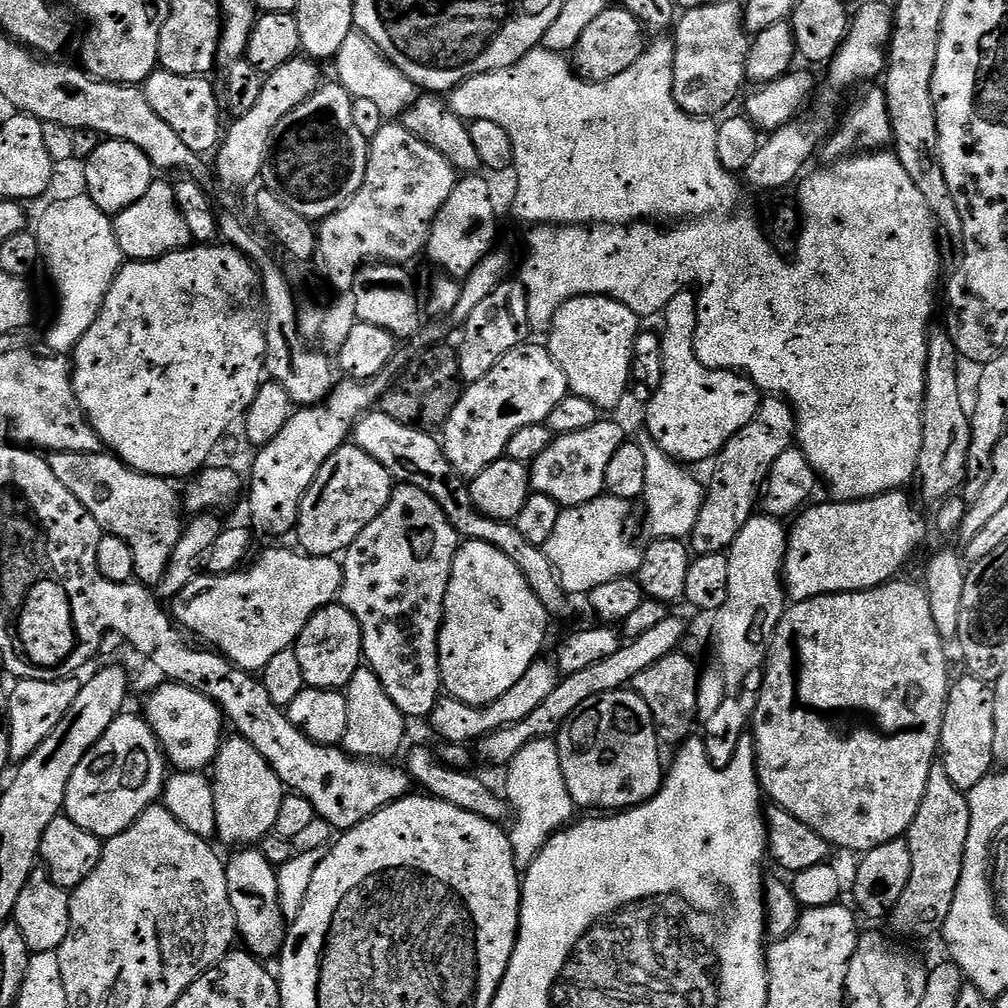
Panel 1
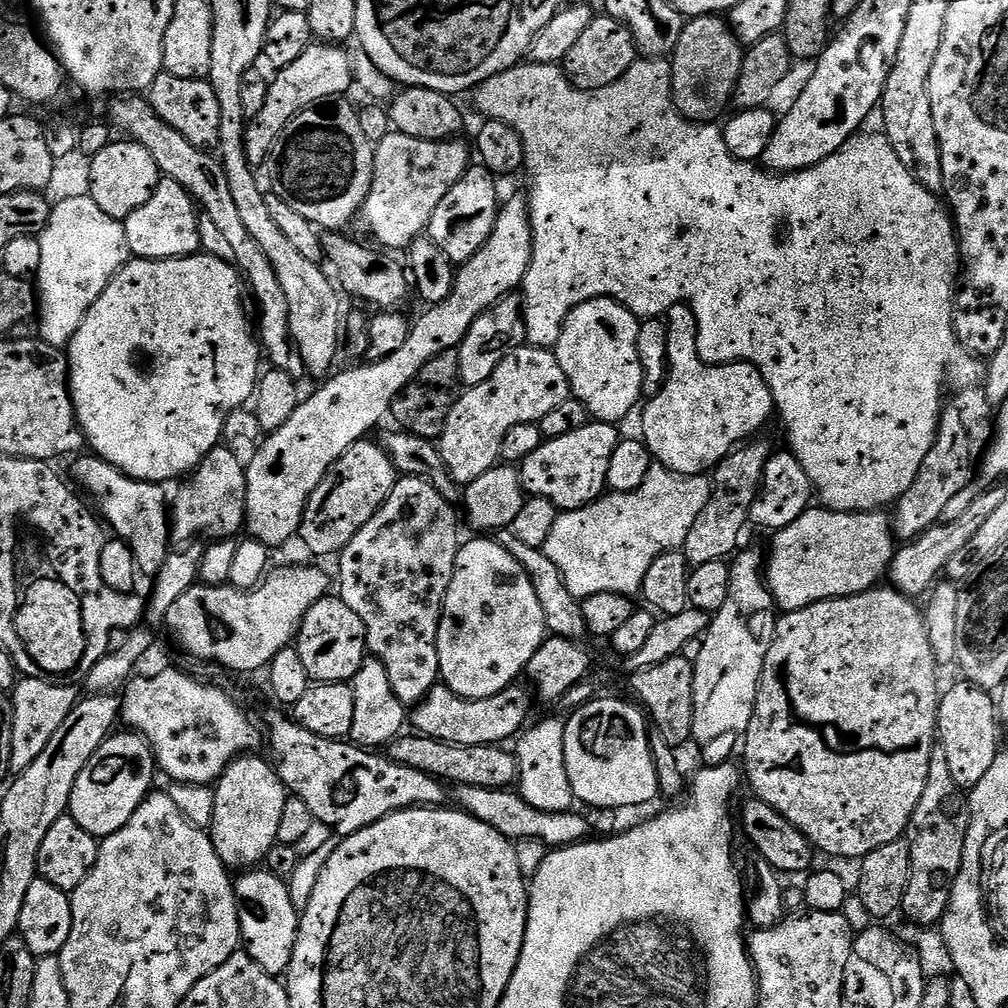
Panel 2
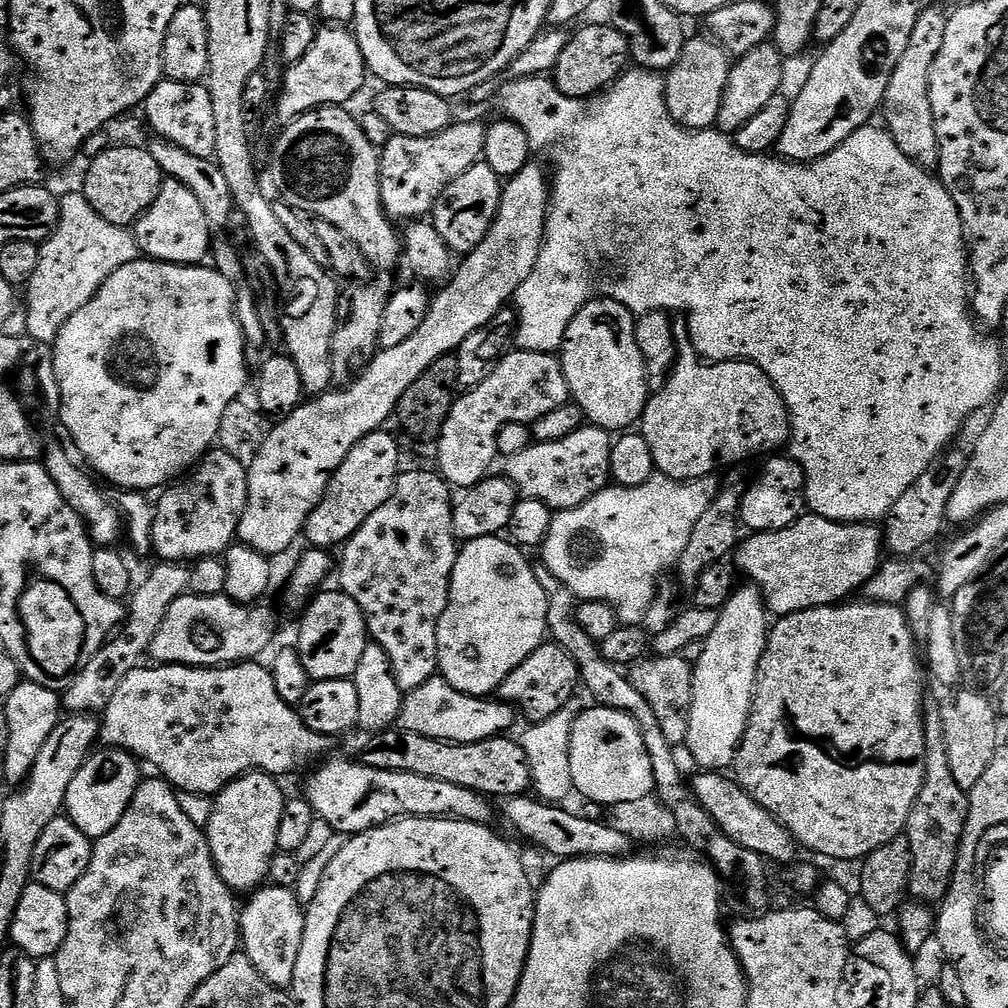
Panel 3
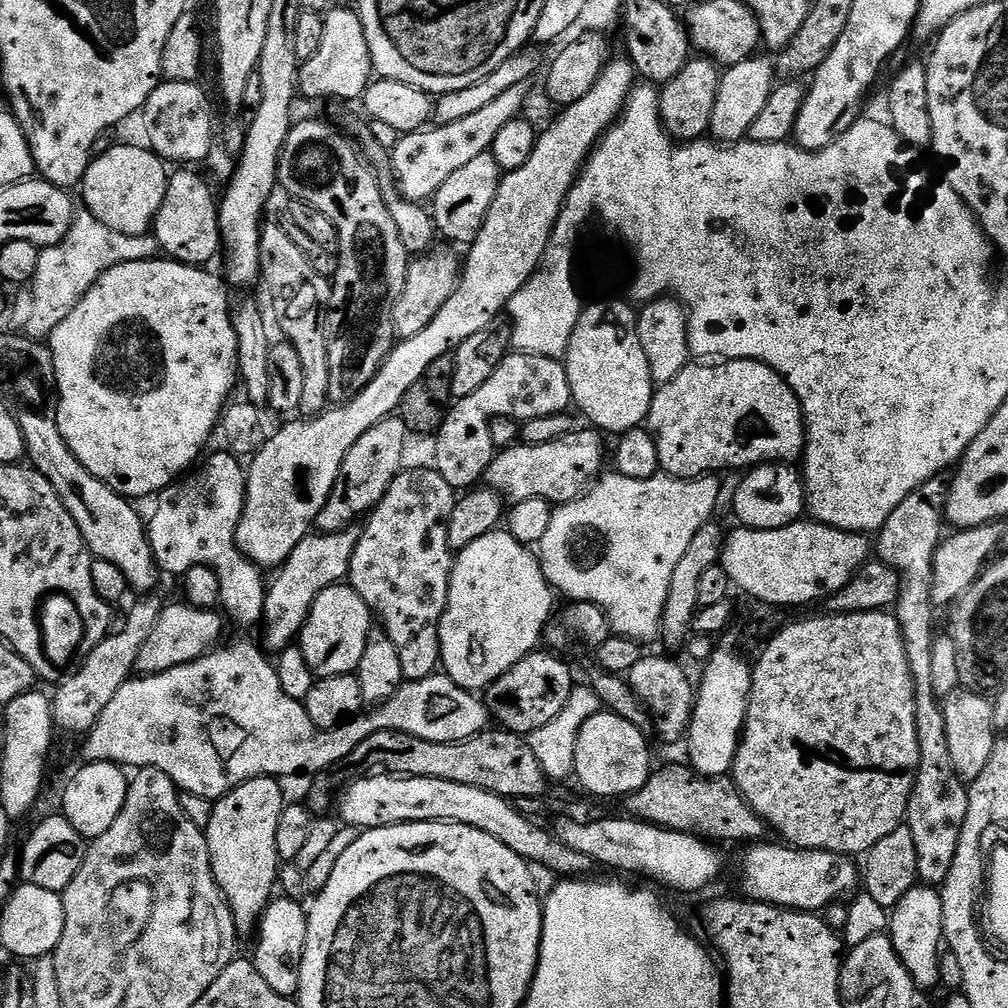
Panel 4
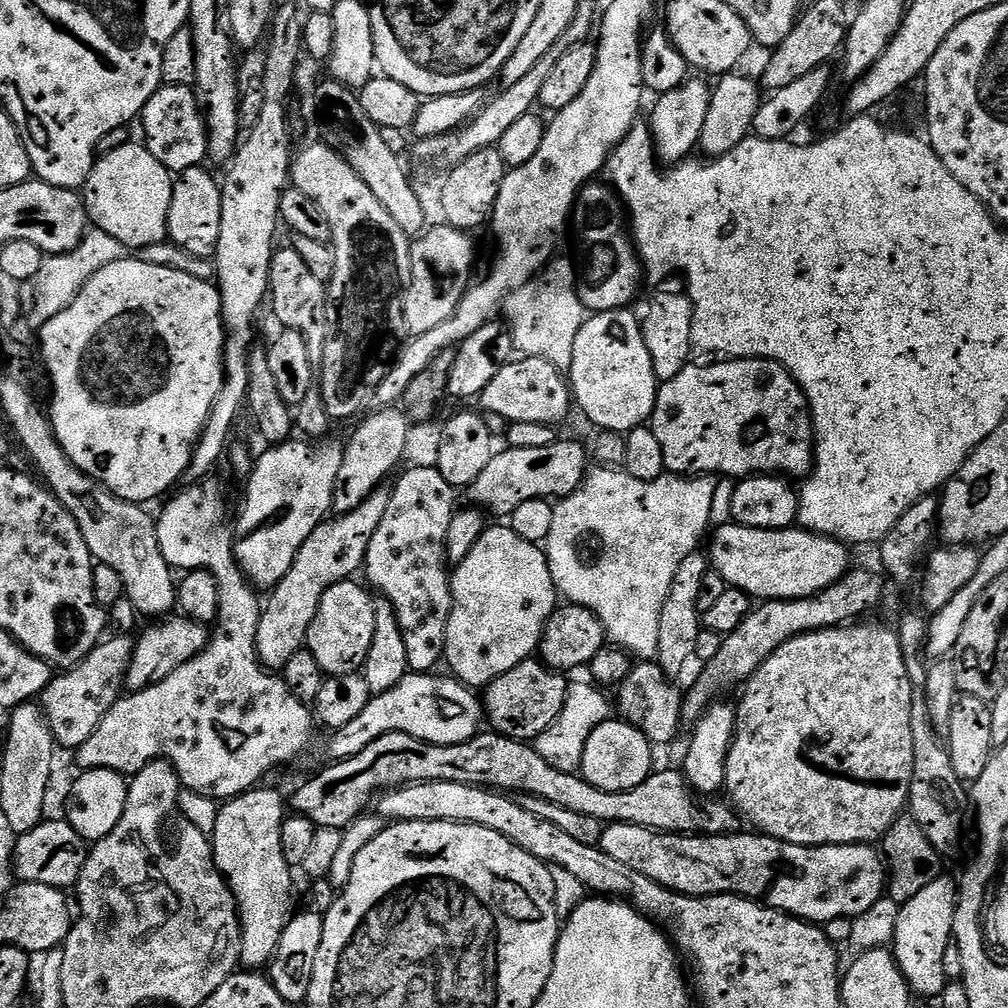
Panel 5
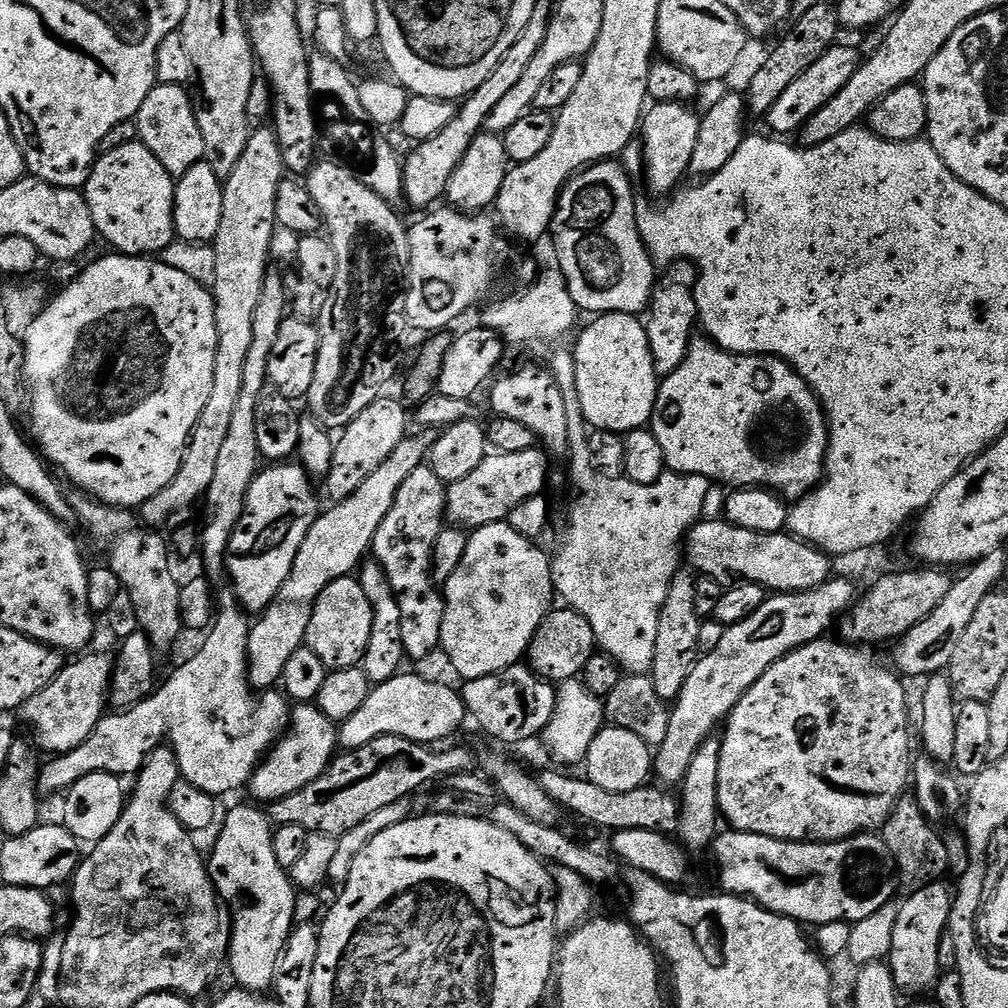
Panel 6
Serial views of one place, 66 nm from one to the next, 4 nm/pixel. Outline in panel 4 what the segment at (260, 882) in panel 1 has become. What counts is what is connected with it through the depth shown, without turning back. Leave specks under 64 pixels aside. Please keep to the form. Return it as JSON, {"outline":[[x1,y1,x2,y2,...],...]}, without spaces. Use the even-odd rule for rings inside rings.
{"outline":[[287,898,273,899,258,921,259,932,256,956,254,955,258,974,266,978,266,983,270,990,274,990,274,994,295,997,300,990,300,967,308,937,308,913,305,905]]}

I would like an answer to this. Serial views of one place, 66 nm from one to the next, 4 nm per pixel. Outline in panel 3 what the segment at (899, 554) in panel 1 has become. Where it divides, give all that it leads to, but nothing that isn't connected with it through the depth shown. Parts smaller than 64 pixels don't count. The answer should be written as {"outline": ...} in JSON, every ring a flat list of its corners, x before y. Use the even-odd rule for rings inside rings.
{"outline":[[805,514,800,517,799,520,794,521,790,526,786,526,782,530,777,532,758,532,747,537,749,540,745,539,743,543,737,547,734,553,734,561,736,560,735,567,748,575,747,579,751,583,755,584,761,592,764,593,764,602,768,606,768,611,773,617,779,618,781,616,789,616,795,612,801,612,802,610,810,610,811,608,827,608,834,604,839,604,841,602,847,601,849,598,855,597,852,596,861,591,864,587,864,583,877,572,882,563,882,555,885,551,884,547,884,538,881,532,881,529,877,527,875,523,870,524,839,524,833,520,827,520,821,516,814,516,811,514]]}

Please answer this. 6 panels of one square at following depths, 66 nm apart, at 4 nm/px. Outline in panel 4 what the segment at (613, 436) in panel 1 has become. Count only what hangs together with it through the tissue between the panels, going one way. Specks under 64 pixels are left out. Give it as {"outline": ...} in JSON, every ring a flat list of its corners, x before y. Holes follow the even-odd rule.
{"outline":[[574,430,569,436,558,438,558,442,542,446,516,442,511,447,499,449,486,473,487,487,493,488,512,504,526,502,526,498,542,498,554,506,579,500,601,475,600,463,604,460,601,433,596,430,587,431]]}

